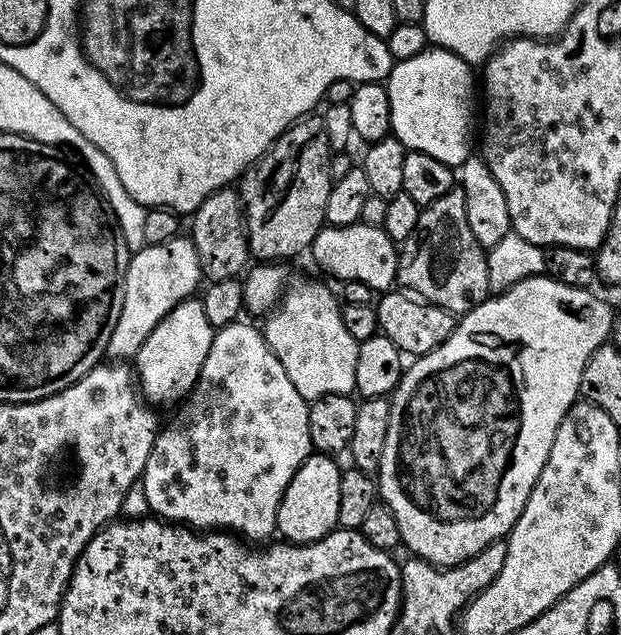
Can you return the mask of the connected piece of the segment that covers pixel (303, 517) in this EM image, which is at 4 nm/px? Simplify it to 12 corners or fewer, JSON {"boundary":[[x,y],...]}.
{"boundary":[[312,452],[278,509],[277,533],[315,542],[338,526],[342,470]]}

